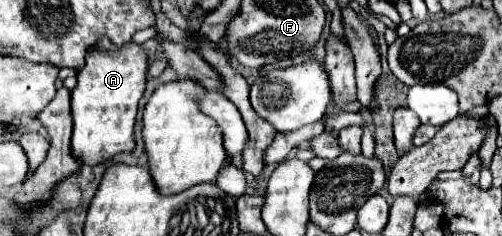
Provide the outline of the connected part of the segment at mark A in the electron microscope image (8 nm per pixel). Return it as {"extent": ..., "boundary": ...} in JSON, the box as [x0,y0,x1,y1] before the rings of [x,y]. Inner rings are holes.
{"extent":[72,40,148,164],"boundary":[[[102,40],[88,50],[86,66],[78,72],[78,84],[72,90],[72,156],[82,164],[102,164],[120,152],[134,150],[134,122],[138,102],[146,90],[148,60],[144,48],[128,42],[116,48],[112,42]]]}

